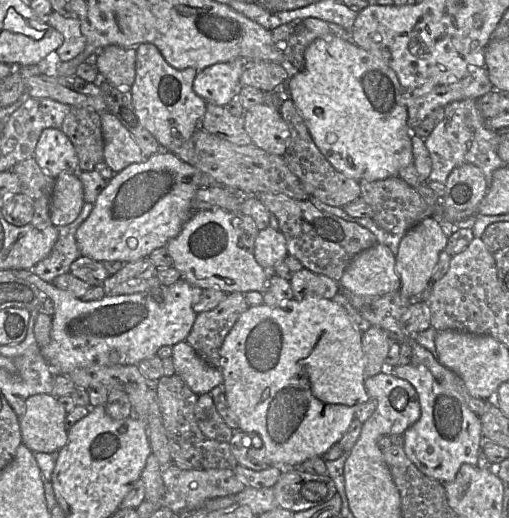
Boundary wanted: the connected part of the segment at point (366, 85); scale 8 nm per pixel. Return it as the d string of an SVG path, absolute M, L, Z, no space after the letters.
M336 37L317 39L306 48L302 68L287 79L286 83L289 99L293 101L302 115L314 143L326 160L343 175L358 182L361 180L382 180L389 177L398 176L401 169L413 163L412 131L407 124L407 108L403 102L403 93L405 89L399 83L397 75L393 69L391 69L379 56L357 46L352 41L347 41Z

